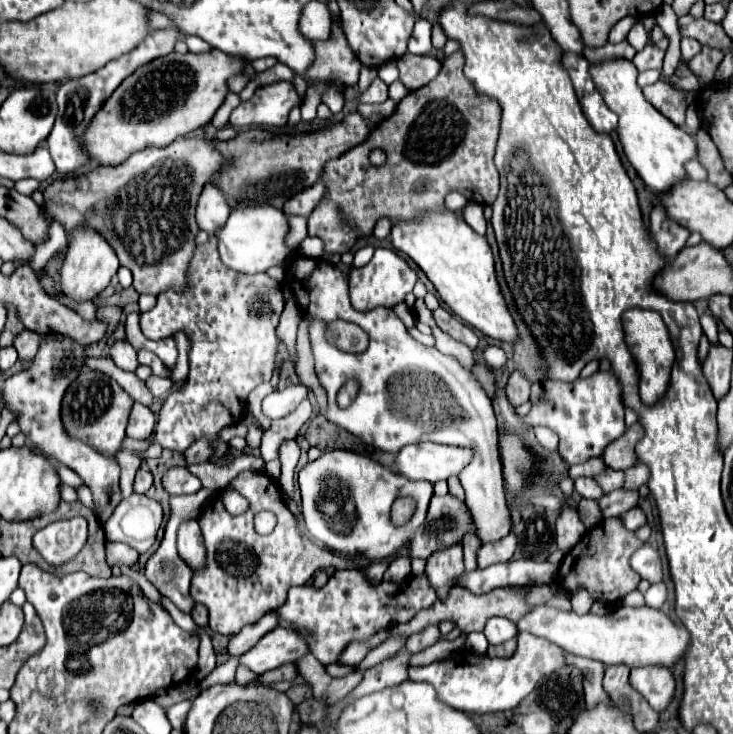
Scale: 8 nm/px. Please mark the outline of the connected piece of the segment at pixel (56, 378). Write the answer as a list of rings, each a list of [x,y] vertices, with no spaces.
[[[51,334],[41,342],[39,352],[33,360],[33,366],[29,370],[23,370],[21,374],[15,374],[1,384],[1,394],[5,396],[5,404],[19,414],[17,422],[21,424],[21,432],[43,452],[47,458],[61,462],[75,470],[79,478],[89,486],[93,494],[93,504],[97,510],[97,518],[101,524],[107,522],[109,514],[119,506],[121,488],[119,488],[119,466],[113,458],[107,458],[99,454],[97,450],[89,448],[77,438],[69,438],[61,424],[61,398],[67,390],[67,386],[79,376],[83,370],[85,350],[81,344],[77,344],[73,338],[63,336],[61,340],[55,340]]]

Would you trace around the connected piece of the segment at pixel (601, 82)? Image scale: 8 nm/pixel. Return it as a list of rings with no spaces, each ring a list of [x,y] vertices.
[[[611,58],[599,64],[591,64],[589,70],[605,104],[619,116],[619,142],[629,164],[637,170],[643,182],[653,192],[667,192],[675,182],[685,180],[687,172],[683,164],[697,156],[697,144],[691,134],[687,134],[683,128],[677,128],[673,122],[667,122],[663,114],[653,110],[653,106],[645,100],[637,84],[637,68],[633,62],[625,58]]]

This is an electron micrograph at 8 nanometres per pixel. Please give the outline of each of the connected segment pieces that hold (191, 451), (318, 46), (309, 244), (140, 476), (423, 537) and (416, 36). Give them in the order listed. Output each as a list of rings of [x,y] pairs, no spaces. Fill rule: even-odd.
[[[201,438],[199,442],[193,442],[193,444],[183,452],[183,456],[185,456],[187,466],[207,462],[209,456],[211,456],[211,446],[209,446],[209,442],[207,442],[205,438]]]
[[[333,24],[331,38],[325,42],[313,42],[315,46],[315,64],[307,70],[305,76],[309,80],[337,79],[345,85],[357,84],[361,62],[357,62],[357,56],[353,50],[349,50],[349,44],[345,42],[345,34]]]
[[[307,236],[301,244],[299,244],[299,254],[305,258],[321,258],[323,256],[323,248],[321,248],[321,240],[319,238],[311,238]]]
[[[139,470],[137,476],[135,476],[135,482],[133,482],[133,490],[137,494],[147,494],[147,490],[153,486],[153,476],[149,470]]]
[[[433,494],[427,520],[409,542],[407,550],[411,558],[429,558],[433,550],[461,542],[465,532],[473,532],[473,522],[467,506],[455,496]]]
[[[417,20],[415,22],[415,28],[413,28],[413,34],[409,38],[409,52],[411,54],[431,54],[433,46],[431,46],[431,22],[427,20]]]

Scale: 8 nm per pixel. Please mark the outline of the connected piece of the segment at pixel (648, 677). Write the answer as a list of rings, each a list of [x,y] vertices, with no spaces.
[[[645,666],[631,670],[631,684],[639,690],[653,710],[663,712],[675,696],[675,678],[671,670],[659,666]]]

